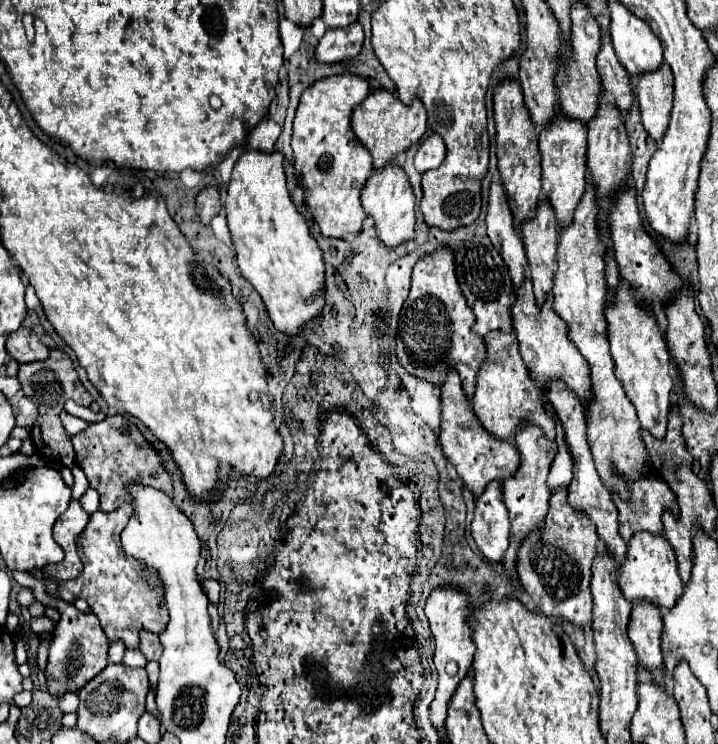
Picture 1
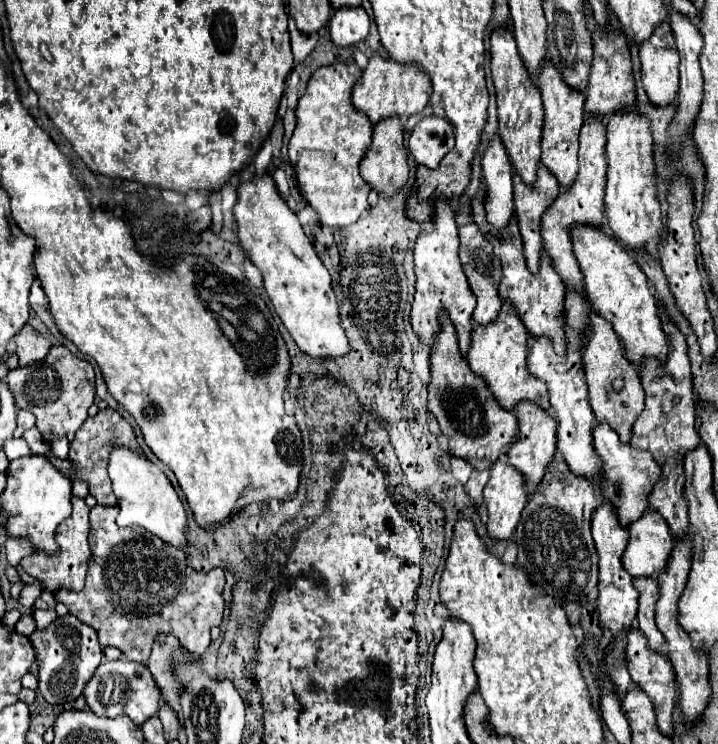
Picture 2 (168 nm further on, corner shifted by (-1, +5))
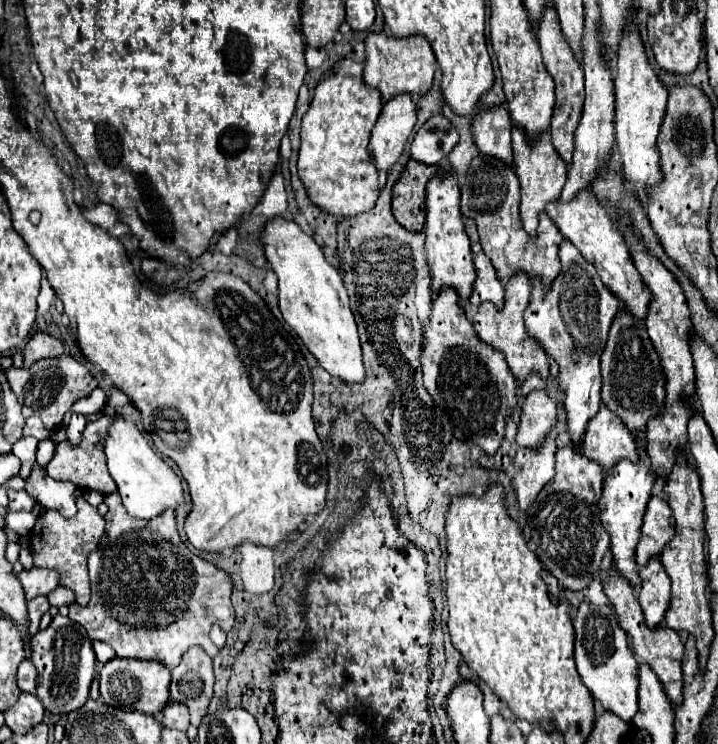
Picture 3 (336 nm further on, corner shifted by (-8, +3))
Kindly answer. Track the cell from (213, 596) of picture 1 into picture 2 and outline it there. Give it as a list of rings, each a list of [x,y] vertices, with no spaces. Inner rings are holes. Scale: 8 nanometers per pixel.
[[[101,506],[91,508],[91,534],[93,534],[93,556],[87,568],[87,582],[81,592],[55,592],[55,600],[69,608],[69,614],[77,616],[83,624],[91,626],[97,632],[101,646],[119,648],[129,660],[147,662],[151,646],[159,634],[175,634],[177,640],[193,654],[203,656],[209,650],[211,638],[209,630],[221,626],[223,620],[223,586],[225,572],[223,568],[213,568],[209,572],[197,572],[187,562],[187,554],[181,548],[175,548],[141,528],[121,528],[115,518],[119,506]],[[131,540],[131,546],[121,546]]]

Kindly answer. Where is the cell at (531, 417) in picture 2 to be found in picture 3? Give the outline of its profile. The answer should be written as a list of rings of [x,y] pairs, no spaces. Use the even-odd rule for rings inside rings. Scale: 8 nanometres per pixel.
[[[532,390],[520,412],[516,444],[538,450],[558,422],[558,404],[548,398],[546,390]]]

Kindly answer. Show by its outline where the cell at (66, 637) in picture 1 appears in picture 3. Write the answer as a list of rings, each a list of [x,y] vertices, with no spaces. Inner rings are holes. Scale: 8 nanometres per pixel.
[[[56,616],[46,630],[32,636],[32,662],[38,668],[36,696],[52,714],[68,714],[88,700],[90,684],[96,676],[96,654],[86,630],[66,616]]]

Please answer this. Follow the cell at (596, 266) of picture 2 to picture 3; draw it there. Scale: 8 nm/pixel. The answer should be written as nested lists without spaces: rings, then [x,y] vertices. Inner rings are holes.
[[[582,192],[578,194],[578,198],[574,198],[574,202],[568,202],[566,206],[558,206],[558,202],[554,202],[554,206],[546,206],[546,214],[554,220],[562,236],[578,248],[578,252],[586,258],[586,262],[590,262],[596,268],[604,286],[622,302],[622,308],[634,318],[644,320],[652,302],[652,292],[642,282],[640,272],[636,270],[628,246],[624,242],[624,236],[608,218],[606,210],[602,210],[602,204],[598,204],[594,194]]]

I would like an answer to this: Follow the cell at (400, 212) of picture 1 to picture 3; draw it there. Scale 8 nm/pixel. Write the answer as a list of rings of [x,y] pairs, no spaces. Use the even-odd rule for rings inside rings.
[[[398,96],[394,102],[388,102],[372,130],[372,138],[368,144],[372,164],[378,170],[390,172],[398,162],[406,140],[412,134],[416,124],[416,104],[412,98]]]

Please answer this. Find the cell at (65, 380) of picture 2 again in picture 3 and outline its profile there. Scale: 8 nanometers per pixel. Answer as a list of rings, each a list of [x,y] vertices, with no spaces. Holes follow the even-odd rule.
[[[62,354],[56,358],[48,358],[48,360],[38,360],[34,366],[30,368],[10,368],[6,370],[8,382],[12,392],[16,394],[18,402],[22,404],[22,414],[28,416],[38,416],[46,430],[52,432],[58,426],[62,426],[64,422],[64,414],[70,410],[70,406],[88,396],[96,386],[96,378],[90,374],[90,370],[86,366],[82,366],[80,362],[76,362],[70,354]]]

